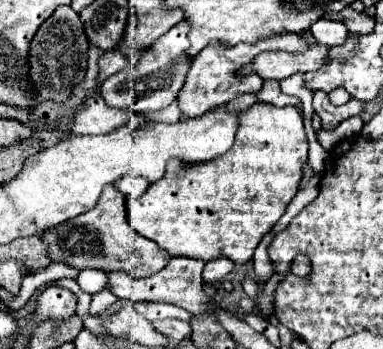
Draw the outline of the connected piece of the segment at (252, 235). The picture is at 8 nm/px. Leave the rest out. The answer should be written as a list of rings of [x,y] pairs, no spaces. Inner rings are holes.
[[[254,104],[238,114],[238,132],[234,146],[208,162],[182,164],[178,160],[168,162],[164,178],[150,184],[148,192],[138,198],[126,200],[128,220],[132,228],[154,240],[168,256],[186,256],[210,262],[214,258],[226,256],[232,262],[248,262],[266,232],[284,216],[290,200],[298,192],[298,182],[302,178],[302,166],[308,156],[308,140],[302,122],[302,114],[294,106],[272,106],[272,104]]]

